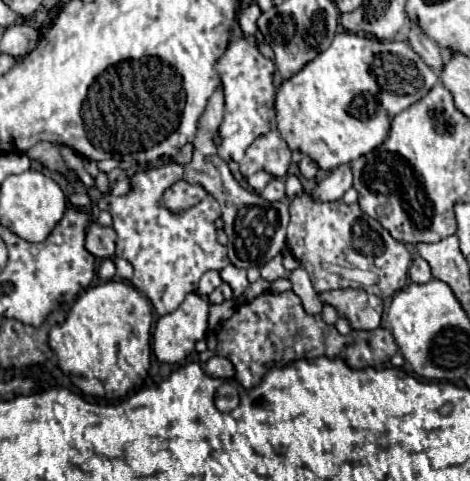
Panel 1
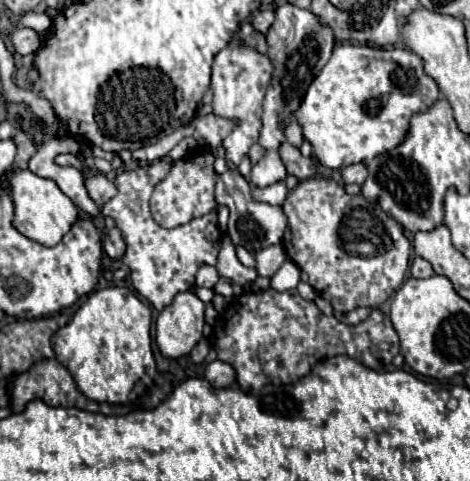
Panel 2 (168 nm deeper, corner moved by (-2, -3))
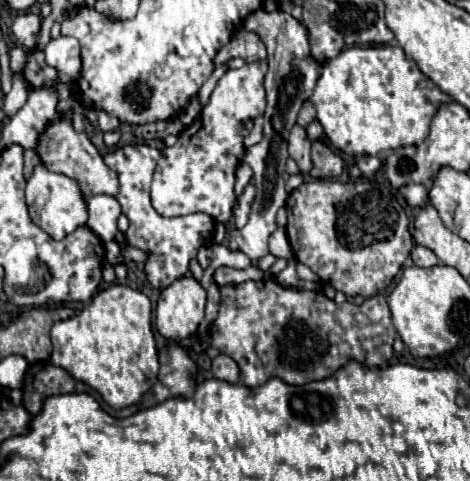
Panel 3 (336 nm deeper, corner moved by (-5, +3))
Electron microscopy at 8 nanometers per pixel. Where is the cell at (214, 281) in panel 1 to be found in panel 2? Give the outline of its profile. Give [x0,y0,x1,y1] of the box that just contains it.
[197,265,219,289]

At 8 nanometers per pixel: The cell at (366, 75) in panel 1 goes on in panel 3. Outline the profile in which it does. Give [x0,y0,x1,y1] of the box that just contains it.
[312,45,452,155]

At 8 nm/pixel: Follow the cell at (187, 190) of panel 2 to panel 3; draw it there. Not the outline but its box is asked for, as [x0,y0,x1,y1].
[152,61,266,223]

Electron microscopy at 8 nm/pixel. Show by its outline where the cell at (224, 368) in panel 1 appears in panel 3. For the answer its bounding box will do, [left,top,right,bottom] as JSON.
[212,355,240,383]

